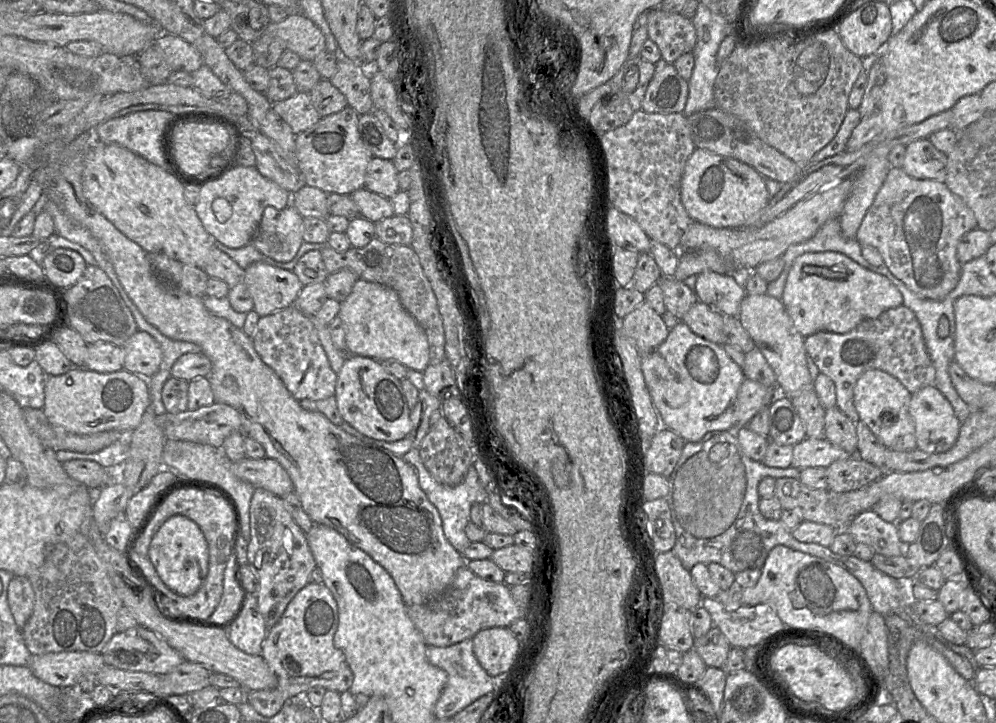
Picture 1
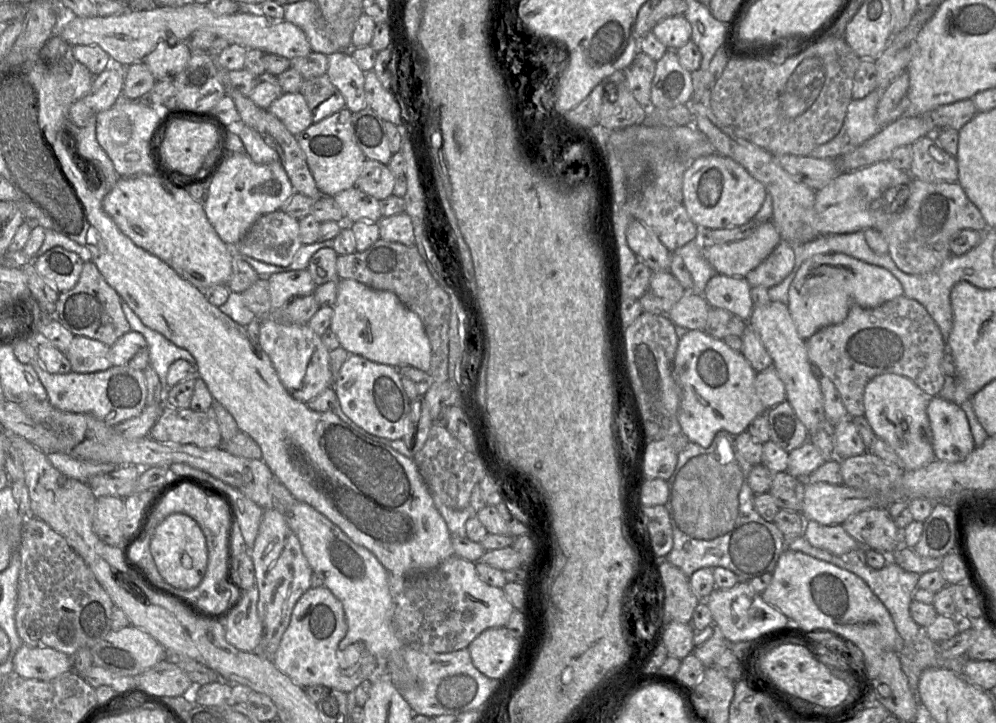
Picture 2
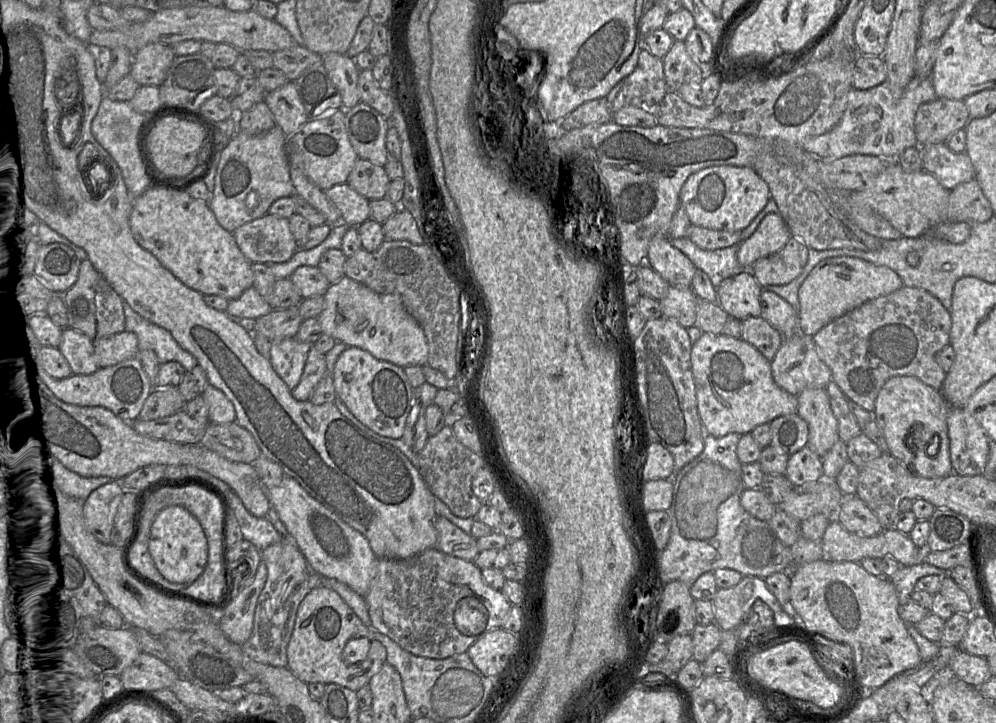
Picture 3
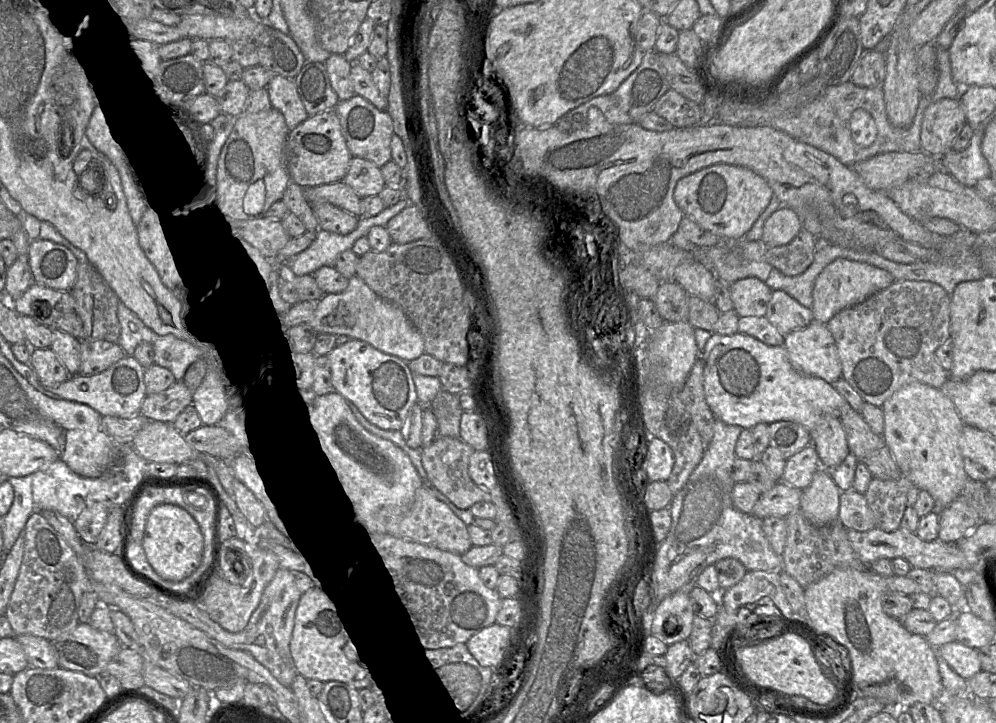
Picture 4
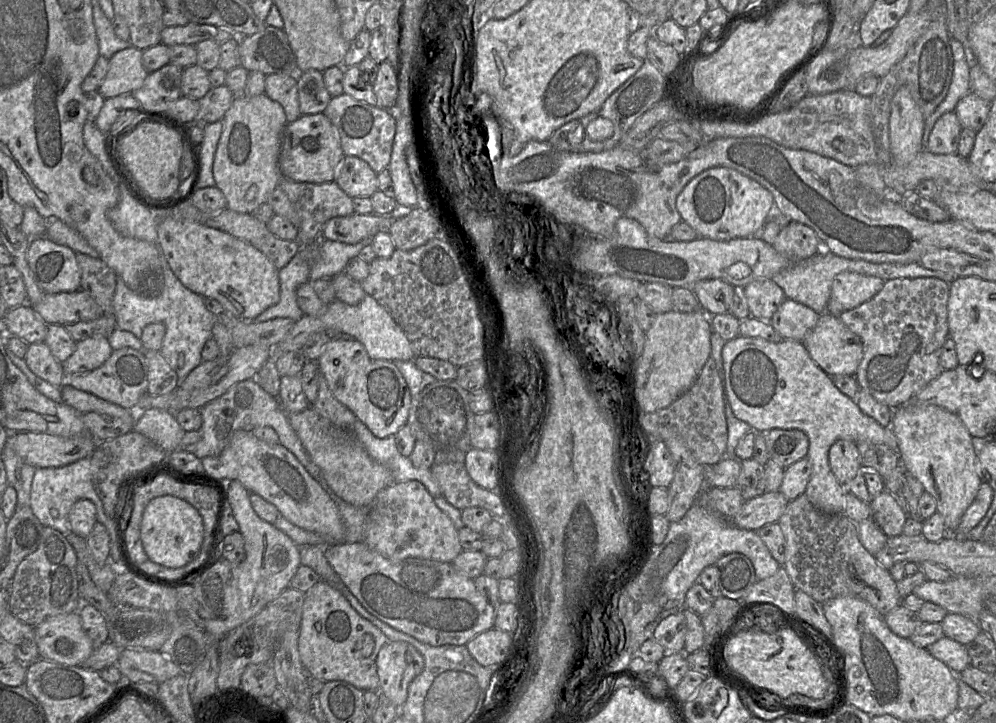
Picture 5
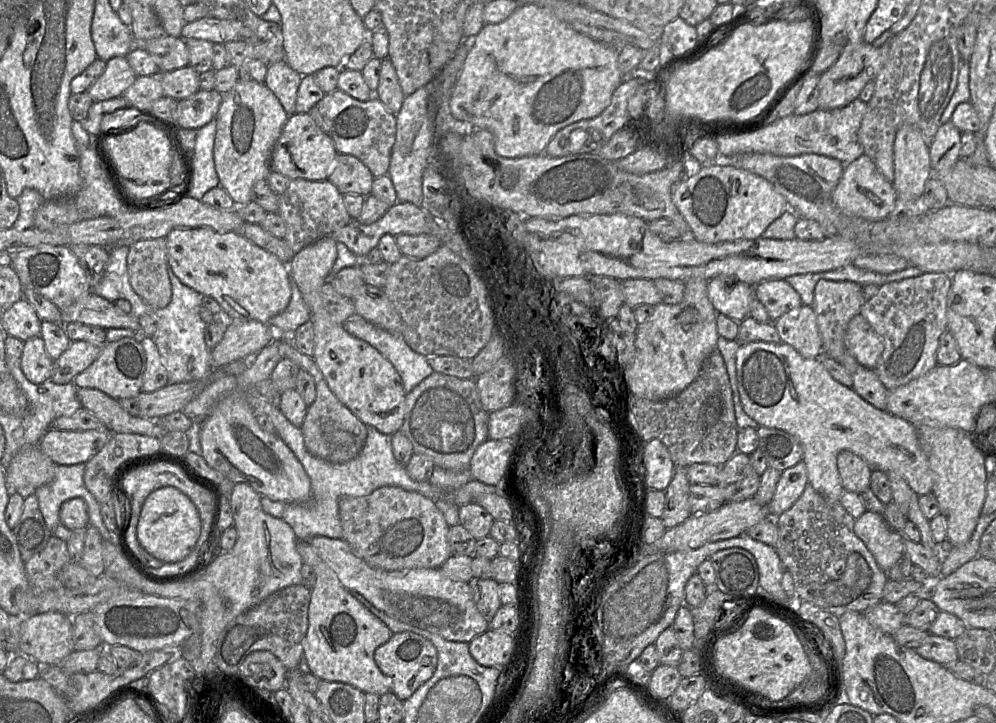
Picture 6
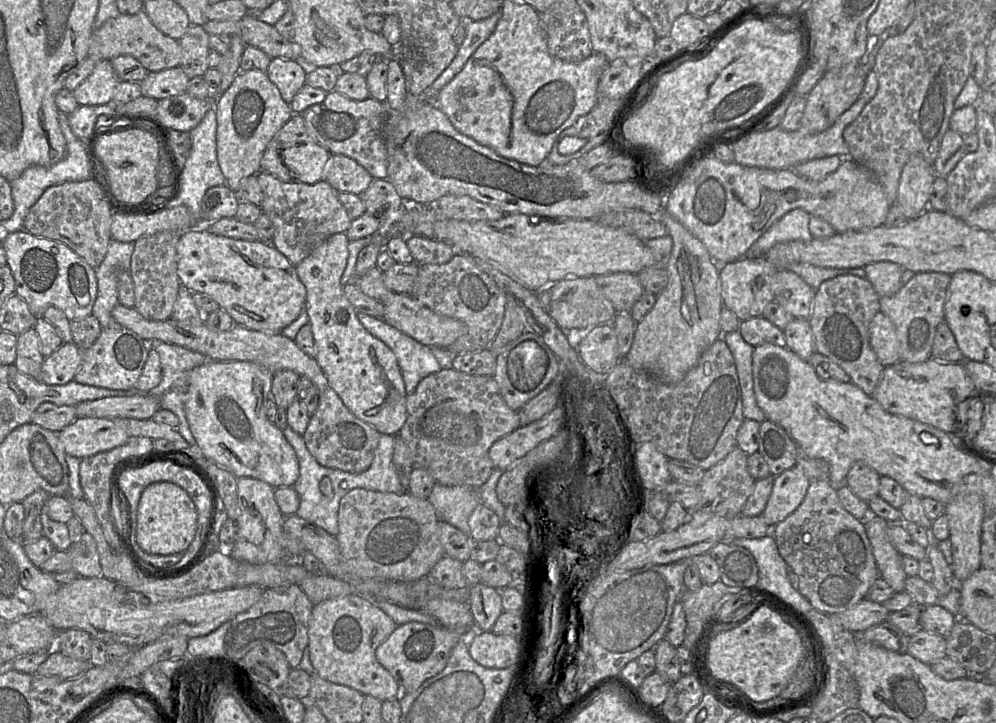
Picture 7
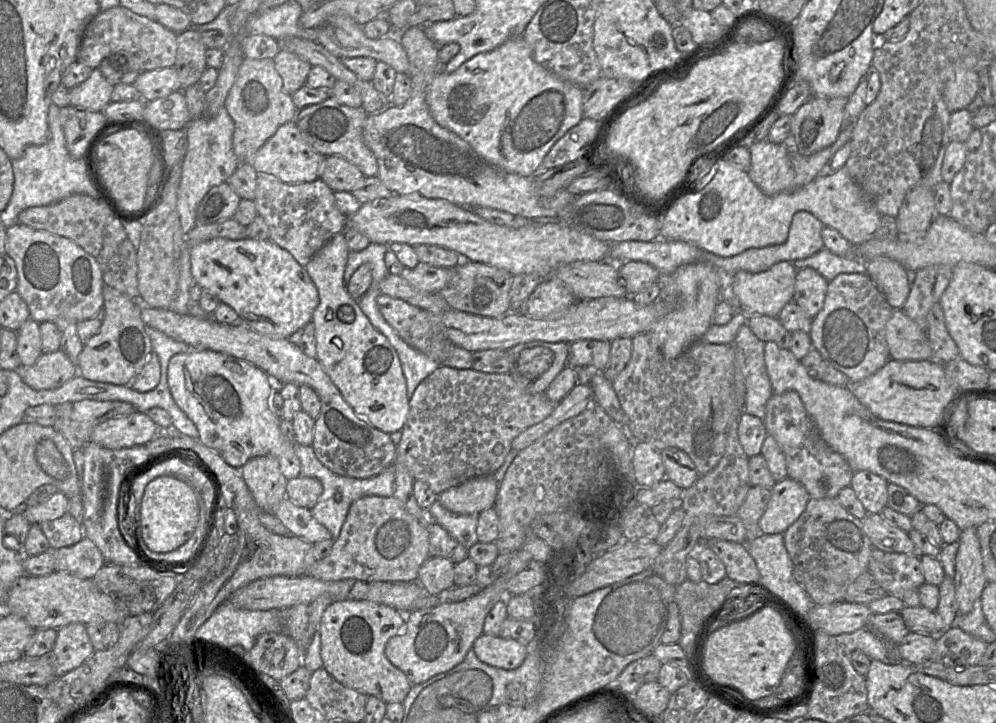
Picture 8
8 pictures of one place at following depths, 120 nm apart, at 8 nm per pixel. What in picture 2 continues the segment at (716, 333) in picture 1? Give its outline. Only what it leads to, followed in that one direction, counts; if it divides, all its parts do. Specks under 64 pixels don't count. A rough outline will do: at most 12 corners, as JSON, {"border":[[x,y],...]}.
{"border":[[686,292],[668,313],[689,330],[705,328],[710,305]]}

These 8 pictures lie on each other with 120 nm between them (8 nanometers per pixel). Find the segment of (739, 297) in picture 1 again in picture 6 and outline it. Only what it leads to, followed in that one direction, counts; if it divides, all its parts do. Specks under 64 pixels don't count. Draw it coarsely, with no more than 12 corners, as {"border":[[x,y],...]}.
{"border":[[785,279],[765,280],[754,297],[771,323],[802,305]]}

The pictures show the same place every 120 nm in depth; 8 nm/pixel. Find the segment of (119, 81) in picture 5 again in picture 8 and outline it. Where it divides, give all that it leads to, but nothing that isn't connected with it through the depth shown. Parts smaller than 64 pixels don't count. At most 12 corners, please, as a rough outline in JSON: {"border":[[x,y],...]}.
{"border":[[98,68],[69,89],[70,106],[102,111],[111,85]]}

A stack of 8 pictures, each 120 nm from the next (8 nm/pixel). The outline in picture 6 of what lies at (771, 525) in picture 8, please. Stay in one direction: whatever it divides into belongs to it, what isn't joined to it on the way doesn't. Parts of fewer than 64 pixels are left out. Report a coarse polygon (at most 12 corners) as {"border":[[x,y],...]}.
{"border":[[803,460],[781,473],[767,506],[777,518],[800,498],[807,484]]}

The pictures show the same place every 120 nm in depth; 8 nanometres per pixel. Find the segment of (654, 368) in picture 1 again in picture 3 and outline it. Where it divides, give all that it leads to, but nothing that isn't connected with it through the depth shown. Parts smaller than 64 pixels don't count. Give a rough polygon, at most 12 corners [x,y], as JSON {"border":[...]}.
{"border":[[741,338],[692,345],[706,434],[751,434],[797,413],[771,361]]}

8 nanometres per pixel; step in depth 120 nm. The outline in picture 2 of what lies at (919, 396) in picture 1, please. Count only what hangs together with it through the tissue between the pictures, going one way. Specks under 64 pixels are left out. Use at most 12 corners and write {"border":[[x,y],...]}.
{"border":[[931,397],[936,460],[960,462],[976,448],[959,405]]}

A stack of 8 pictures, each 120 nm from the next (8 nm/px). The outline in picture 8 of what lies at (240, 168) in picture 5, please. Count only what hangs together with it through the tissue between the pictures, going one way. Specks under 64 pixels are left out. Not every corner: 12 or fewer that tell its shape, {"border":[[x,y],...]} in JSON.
{"border":[[244,58],[224,108],[251,163],[299,111],[273,59]]}

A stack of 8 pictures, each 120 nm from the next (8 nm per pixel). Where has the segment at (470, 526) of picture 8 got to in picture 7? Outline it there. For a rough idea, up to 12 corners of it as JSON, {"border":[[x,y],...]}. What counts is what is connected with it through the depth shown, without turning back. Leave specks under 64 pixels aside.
{"border":[[435,483],[428,496],[438,519],[469,536],[478,489]]}

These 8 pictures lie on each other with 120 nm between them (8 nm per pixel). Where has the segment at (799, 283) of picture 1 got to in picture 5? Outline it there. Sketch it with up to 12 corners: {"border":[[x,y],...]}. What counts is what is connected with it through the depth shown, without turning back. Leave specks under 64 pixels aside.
{"border":[[835,276],[827,313],[839,316],[874,297],[881,278]]}

